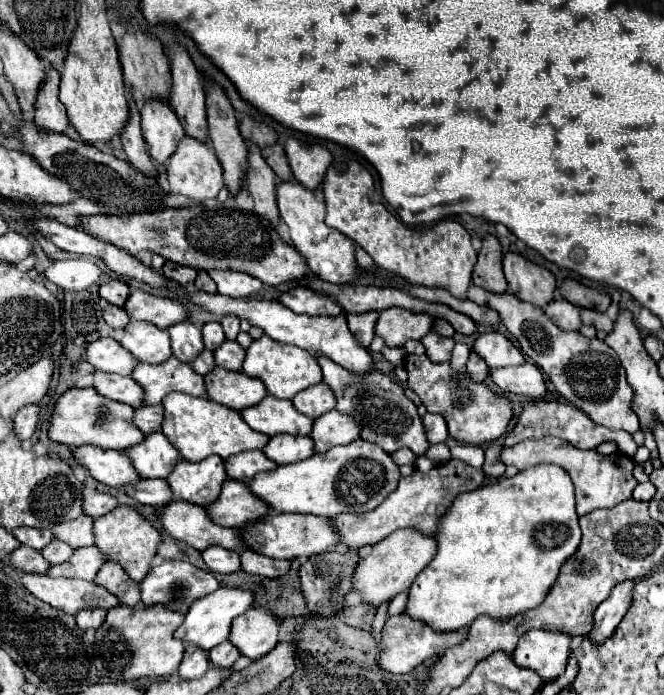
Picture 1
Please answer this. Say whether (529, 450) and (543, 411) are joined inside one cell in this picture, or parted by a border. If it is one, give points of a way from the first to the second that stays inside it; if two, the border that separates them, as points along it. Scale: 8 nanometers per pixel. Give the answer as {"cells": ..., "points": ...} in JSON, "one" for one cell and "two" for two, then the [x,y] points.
{"cells":"two","points":[[504,446],[514,446],[519,444],[519,442],[530,439],[555,437],[560,438],[562,441],[567,441],[575,448],[588,450]]}

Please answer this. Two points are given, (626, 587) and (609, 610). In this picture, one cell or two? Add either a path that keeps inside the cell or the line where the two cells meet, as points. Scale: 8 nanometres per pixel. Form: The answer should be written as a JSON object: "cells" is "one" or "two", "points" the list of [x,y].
{"cells":"one","points":[[618,599]]}

